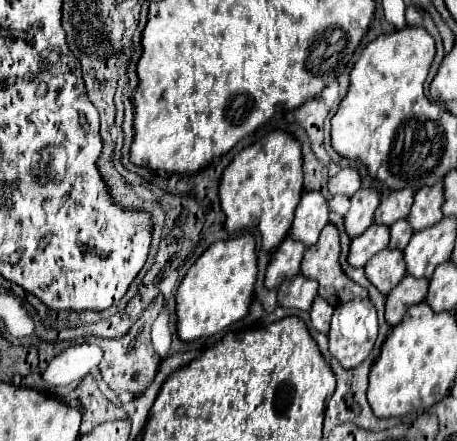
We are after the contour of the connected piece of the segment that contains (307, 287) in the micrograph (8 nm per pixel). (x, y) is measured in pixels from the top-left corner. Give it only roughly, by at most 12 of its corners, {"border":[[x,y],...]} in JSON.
{"border":[[297,275],[279,287],[279,305],[309,311],[317,281]]}

